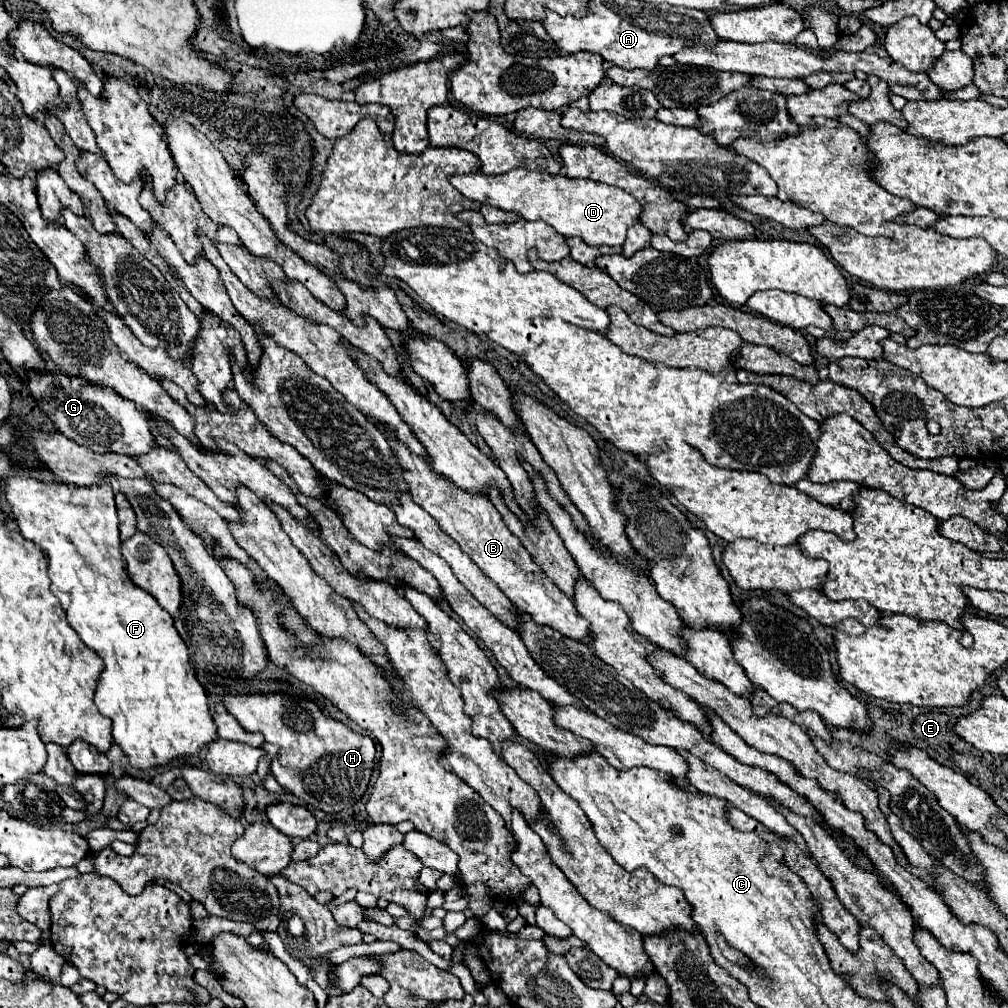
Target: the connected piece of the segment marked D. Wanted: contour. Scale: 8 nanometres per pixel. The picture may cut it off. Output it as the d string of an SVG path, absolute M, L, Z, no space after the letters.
M516 168L516 170L510 170L510 172L500 174L500 176L488 176L488 174L482 174L482 172L454 174L454 176L450 176L450 184L470 200L476 200L480 204L490 204L490 206L502 208L506 212L516 212L524 220L544 220L558 234L562 234L566 238L568 236L578 236L590 246L602 246L602 244L622 246L628 226L636 224L636 218L642 212L642 206L628 192L622 192L620 188L600 184L600 182L594 182L594 180L566 178L562 174L552 176L552 174L544 174L544 172L530 172L526 168Z

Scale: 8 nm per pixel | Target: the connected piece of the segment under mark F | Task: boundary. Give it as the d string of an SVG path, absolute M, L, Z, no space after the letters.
M14 476L14 478L8 478L6 482L6 500L8 504L12 506L12 516L16 518L18 522L18 528L22 532L22 536L30 542L34 542L36 546L40 546L40 550L44 552L46 560L48 560L48 574L50 574L50 590L52 594L60 600L64 612L66 612L66 618L68 618L68 624L78 632L78 636L82 638L82 642L94 650L102 660L104 660L104 672L100 676L100 682L98 682L98 688L96 688L96 706L98 710L108 716L114 724L112 728L112 736L114 736L114 744L120 746L120 750L126 754L128 762L132 768L138 768L142 772L148 772L156 766L166 766L170 764L172 760L176 758L192 758L196 756L204 746L208 746L210 742L214 742L218 736L216 736L216 724L210 716L210 708L208 708L208 698L206 698L206 692L202 688L202 684L196 680L194 676L194 670L190 666L190 658L188 658L188 648L184 644L184 640L180 638L180 634L176 632L174 628L174 620L168 612L164 612L164 608L160 608L160 604L156 604L156 598L154 596L148 596L148 592L144 592L142 588L138 588L136 584L132 584L132 580L128 578L128 572L126 572L126 564L124 564L124 556L120 552L120 536L118 536L118 516L116 516L116 504L114 504L114 492L110 488L110 480L106 478L104 482L98 482L96 486L90 486L90 488L74 488L74 486L66 486L66 484L42 484L38 480L32 480L28 476Z

